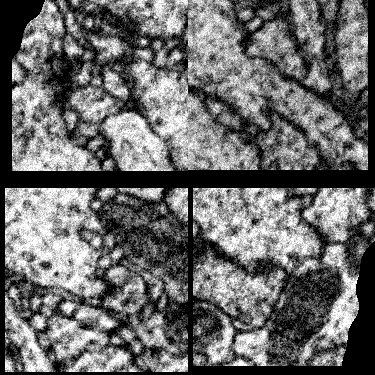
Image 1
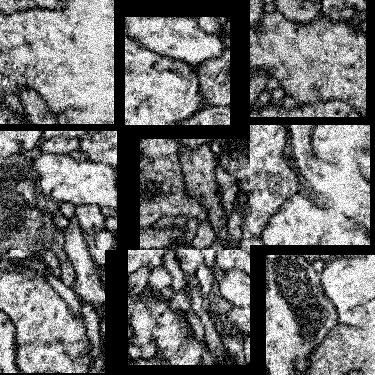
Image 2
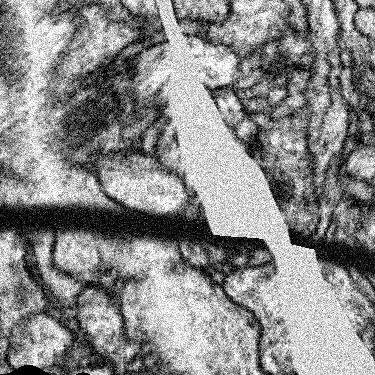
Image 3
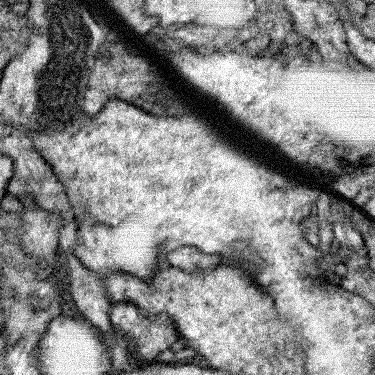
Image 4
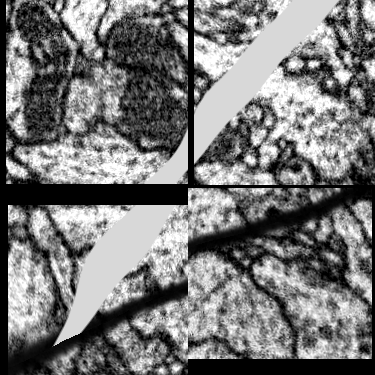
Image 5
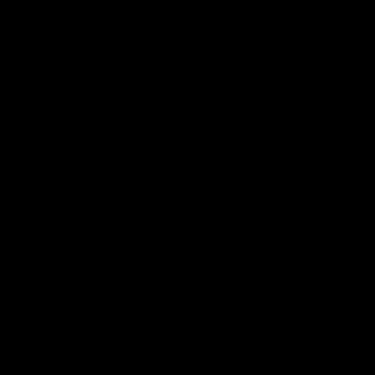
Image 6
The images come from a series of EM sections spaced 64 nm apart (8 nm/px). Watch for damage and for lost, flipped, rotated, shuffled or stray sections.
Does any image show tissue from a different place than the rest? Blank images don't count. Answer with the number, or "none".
none

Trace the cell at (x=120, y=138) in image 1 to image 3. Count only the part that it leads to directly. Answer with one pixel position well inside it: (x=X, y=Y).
(x=140, y=184)

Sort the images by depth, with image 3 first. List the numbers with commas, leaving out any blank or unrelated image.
3, 2, 5, 4, 1

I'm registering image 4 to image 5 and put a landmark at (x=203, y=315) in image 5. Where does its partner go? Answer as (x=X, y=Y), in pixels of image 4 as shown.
(x=218, y=340)

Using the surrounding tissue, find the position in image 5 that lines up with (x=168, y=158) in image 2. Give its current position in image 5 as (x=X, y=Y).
(x=303, y=174)

